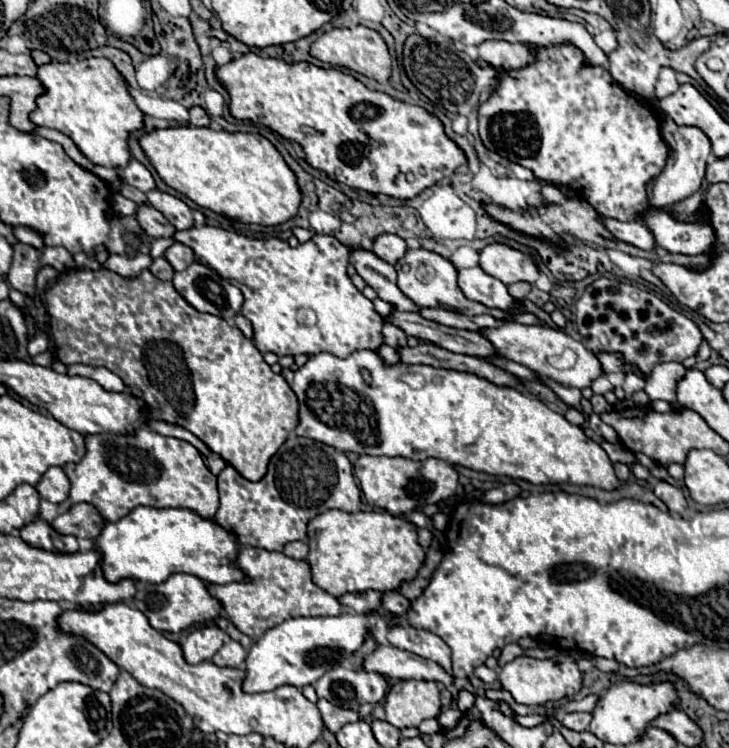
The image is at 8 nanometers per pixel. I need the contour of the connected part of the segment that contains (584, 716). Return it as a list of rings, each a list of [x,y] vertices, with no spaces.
[[[573,712],[573,714],[565,714],[561,724],[569,730],[587,730],[589,728],[589,722],[591,722],[591,714],[589,712]]]

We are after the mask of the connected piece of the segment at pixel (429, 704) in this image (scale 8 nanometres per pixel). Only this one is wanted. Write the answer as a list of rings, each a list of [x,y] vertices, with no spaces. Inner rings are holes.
[[[399,680],[385,698],[387,722],[397,728],[419,726],[425,718],[435,718],[441,710],[435,682]]]

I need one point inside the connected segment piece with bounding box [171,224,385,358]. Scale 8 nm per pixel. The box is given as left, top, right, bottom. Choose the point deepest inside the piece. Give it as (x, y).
(300, 300)

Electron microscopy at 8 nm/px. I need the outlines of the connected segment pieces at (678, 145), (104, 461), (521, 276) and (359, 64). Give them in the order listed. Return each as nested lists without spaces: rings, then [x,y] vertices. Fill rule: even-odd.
[[[652,98],[651,102],[655,105],[653,110],[655,110],[657,118],[661,120],[661,134],[663,134],[663,140],[667,142],[671,154],[669,154],[669,160],[667,160],[667,166],[663,168],[663,172],[657,178],[653,178],[653,188],[651,188],[651,194],[649,194],[649,202],[655,208],[665,208],[665,206],[673,206],[675,202],[681,202],[683,198],[695,194],[701,188],[701,184],[705,180],[705,168],[707,168],[707,162],[709,162],[709,154],[711,154],[711,142],[699,128],[675,124],[663,112],[657,98]]]
[[[139,428],[133,434],[87,434],[85,456],[81,462],[63,466],[71,482],[69,498],[57,506],[65,514],[71,504],[93,504],[107,522],[125,518],[137,506],[181,506],[197,510],[203,518],[213,518],[219,506],[217,478],[205,466],[199,450],[185,440],[161,436],[149,428]]]
[[[499,242],[487,244],[481,250],[479,266],[493,278],[499,278],[503,284],[513,284],[521,280],[533,284],[539,276],[539,268],[531,254]]]
[[[365,26],[333,28],[333,30],[321,34],[311,44],[311,56],[321,62],[327,62],[331,66],[343,66],[343,68],[355,70],[367,78],[375,78],[377,82],[387,82],[391,76],[391,56],[389,56],[385,40],[375,30],[365,28]]]

